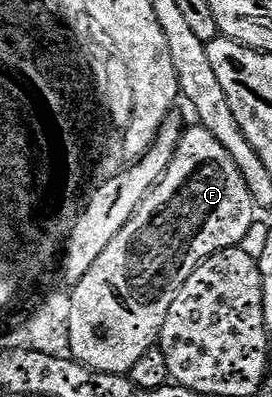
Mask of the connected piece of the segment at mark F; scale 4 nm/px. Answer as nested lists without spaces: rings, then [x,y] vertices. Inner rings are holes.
[[[193,126],[183,130],[175,156],[159,182],[140,201],[131,219],[70,291],[70,354],[92,371],[126,375],[132,365],[161,340],[164,317],[168,317],[168,309],[172,309],[172,301],[176,301],[176,293],[180,293],[184,281],[217,251],[239,246],[243,242],[241,239],[254,227],[256,200],[243,170],[208,129]]]

